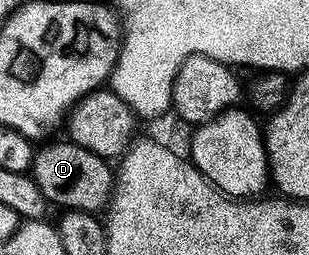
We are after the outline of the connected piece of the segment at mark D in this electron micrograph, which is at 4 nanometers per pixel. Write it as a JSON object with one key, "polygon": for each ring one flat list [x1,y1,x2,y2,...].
{"polygon":[[55,142,40,146,36,150,35,159,31,162,29,174,34,179,37,189,41,189,48,204,55,206,56,203,59,209,102,212,112,198,110,196,111,187,113,188,112,164,97,153,89,153,89,149,81,149,81,145,76,143]]}

